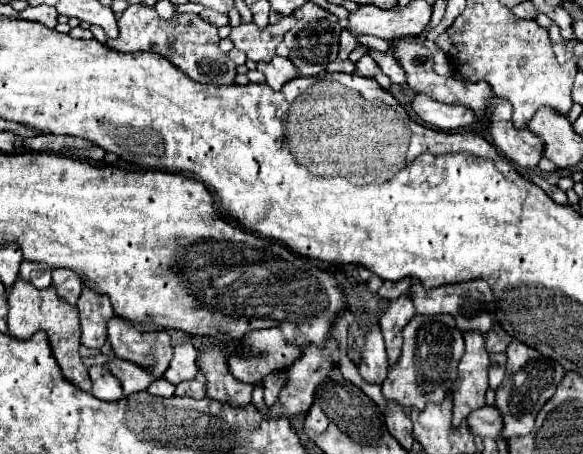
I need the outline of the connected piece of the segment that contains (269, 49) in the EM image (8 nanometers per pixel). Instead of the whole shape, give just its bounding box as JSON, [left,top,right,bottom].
[230,17,294,63]

